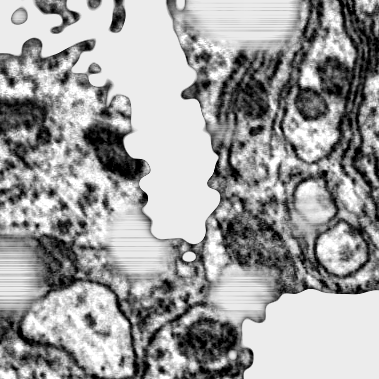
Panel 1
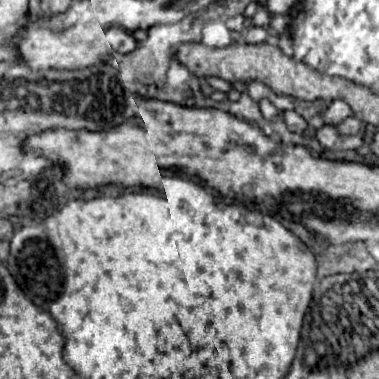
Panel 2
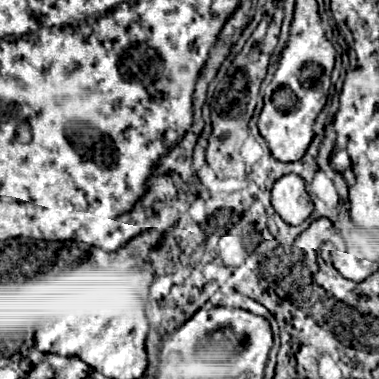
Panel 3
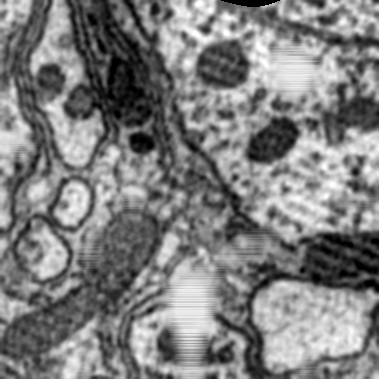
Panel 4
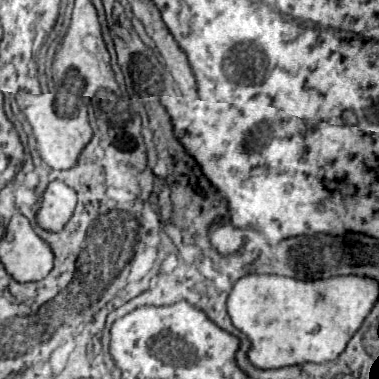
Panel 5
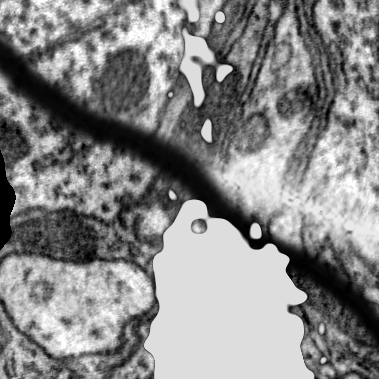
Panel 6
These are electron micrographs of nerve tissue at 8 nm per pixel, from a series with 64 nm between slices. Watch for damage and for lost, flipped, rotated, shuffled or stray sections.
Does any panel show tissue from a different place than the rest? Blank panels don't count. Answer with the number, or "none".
2

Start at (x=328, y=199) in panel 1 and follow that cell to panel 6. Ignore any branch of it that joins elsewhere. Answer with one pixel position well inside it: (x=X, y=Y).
(x=286, y=232)

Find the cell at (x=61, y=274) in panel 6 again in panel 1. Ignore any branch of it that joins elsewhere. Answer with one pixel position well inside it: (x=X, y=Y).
(x=85, y=319)

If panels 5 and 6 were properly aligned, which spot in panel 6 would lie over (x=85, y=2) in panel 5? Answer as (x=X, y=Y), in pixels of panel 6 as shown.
(x=291, y=14)

